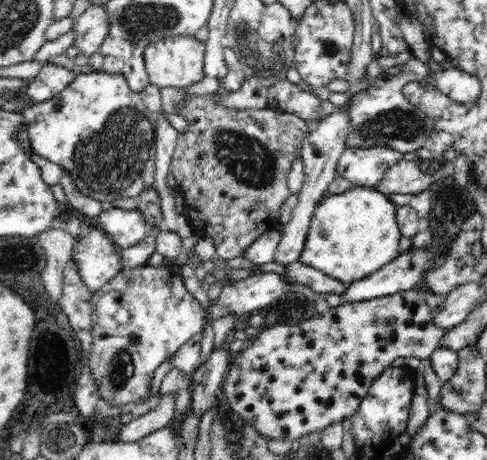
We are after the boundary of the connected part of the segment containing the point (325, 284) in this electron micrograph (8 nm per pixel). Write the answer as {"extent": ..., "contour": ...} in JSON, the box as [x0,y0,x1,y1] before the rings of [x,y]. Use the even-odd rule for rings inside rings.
{"extent":[288,261,348,298],"contour":[[[298,261],[288,264],[288,276],[292,277],[293,282],[303,284],[311,288],[318,296],[325,294],[343,298],[348,290],[347,283],[340,282],[336,278],[326,276],[321,270],[314,270],[309,266],[304,266]]]}

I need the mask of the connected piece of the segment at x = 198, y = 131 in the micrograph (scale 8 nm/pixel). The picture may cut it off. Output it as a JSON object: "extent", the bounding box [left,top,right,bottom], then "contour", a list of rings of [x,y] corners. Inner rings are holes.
{"extent":[161,87,311,261],"contour":[[[164,87],[164,88],[163,88],[163,89],[161,89],[161,101],[162,101],[162,107],[163,107],[163,108],[164,108],[164,111],[165,111],[165,113],[170,113],[170,114],[181,114],[181,115],[186,115],[186,117],[188,117],[188,123],[190,123],[190,126],[188,126],[188,132],[186,132],[186,134],[184,134],[184,136],[179,136],[179,138],[178,138],[178,142],[177,142],[177,146],[176,146],[176,150],[175,150],[175,154],[174,154],[174,158],[173,158],[173,160],[172,160],[172,163],[171,163],[171,168],[172,168],[172,169],[171,169],[171,172],[172,172],[172,175],[173,175],[173,178],[174,178],[174,179],[175,179],[175,180],[176,180],[176,181],[177,181],[177,184],[178,184],[178,188],[179,188],[179,191],[180,191],[180,192],[181,192],[181,194],[182,194],[182,195],[183,195],[183,197],[184,197],[184,200],[185,200],[185,201],[186,201],[186,204],[187,204],[187,205],[188,205],[188,207],[187,207],[187,208],[186,208],[186,210],[185,210],[185,212],[184,212],[184,215],[185,215],[185,216],[186,216],[186,218],[187,218],[187,219],[188,219],[188,220],[189,220],[189,221],[191,221],[191,225],[192,225],[192,226],[193,226],[193,228],[194,228],[194,229],[195,229],[195,230],[196,230],[196,232],[197,232],[197,233],[199,233],[199,234],[201,234],[201,235],[202,235],[202,236],[203,236],[203,235],[205,235],[205,236],[210,236],[210,238],[212,238],[212,240],[213,240],[213,243],[214,243],[214,244],[215,244],[215,255],[214,255],[214,256],[215,256],[215,259],[217,259],[217,258],[221,258],[221,259],[223,259],[223,260],[225,260],[225,261],[227,261],[227,260],[230,260],[230,258],[236,258],[236,257],[237,257],[237,256],[240,256],[240,253],[241,253],[241,251],[242,251],[242,250],[243,250],[243,249],[244,249],[244,248],[246,248],[246,246],[248,246],[248,245],[249,245],[249,244],[250,244],[250,243],[251,243],[251,242],[252,242],[252,241],[253,241],[253,240],[256,240],[256,238],[257,238],[257,237],[259,237],[259,236],[262,236],[262,234],[264,234],[264,232],[270,232],[270,230],[275,230],[275,229],[276,229],[276,228],[277,228],[277,227],[278,227],[278,225],[279,225],[279,223],[278,223],[278,215],[277,215],[277,212],[278,212],[278,209],[279,209],[279,208],[280,208],[280,205],[281,205],[281,204],[282,204],[282,203],[283,203],[283,202],[284,202],[284,201],[285,201],[285,200],[286,200],[286,198],[288,198],[288,196],[290,196],[290,194],[292,194],[292,193],[291,193],[291,192],[290,192],[290,189],[288,189],[288,185],[287,185],[287,182],[286,182],[286,178],[288,178],[288,173],[289,173],[289,172],[290,172],[290,170],[292,170],[292,164],[294,164],[294,160],[298,160],[298,158],[300,158],[300,157],[301,157],[301,156],[302,156],[302,142],[303,142],[303,140],[304,140],[304,138],[306,138],[306,135],[307,135],[307,134],[308,134],[308,133],[309,133],[309,131],[310,131],[310,129],[311,129],[311,127],[309,127],[309,126],[308,126],[308,124],[307,124],[307,123],[306,123],[306,122],[304,122],[304,121],[303,121],[303,120],[300,120],[300,118],[298,118],[298,117],[297,117],[297,116],[294,116],[294,114],[289,114],[289,113],[286,113],[286,112],[283,112],[283,113],[282,113],[282,112],[280,112],[280,111],[279,111],[279,112],[278,112],[278,111],[275,111],[275,110],[274,110],[274,109],[272,109],[272,108],[270,108],[270,107],[268,107],[268,108],[260,108],[260,109],[249,109],[249,108],[243,108],[243,109],[224,109],[224,108],[220,108],[220,107],[216,107],[216,103],[214,103],[214,101],[213,101],[213,98],[211,98],[211,94],[207,94],[207,95],[203,95],[203,96],[201,96],[201,97],[196,97],[196,98],[186,98],[186,99],[185,99],[185,98],[184,98],[184,97],[183,97],[183,96],[181,96],[181,95],[180,95],[180,93],[179,93],[179,92],[178,92],[178,91],[179,91],[179,89],[178,89],[178,88],[165,88],[165,87]],[[181,99],[185,99],[185,100],[187,100],[187,101],[186,101],[186,104],[187,104],[187,105],[186,105],[186,108],[185,108],[185,109],[184,109],[184,110],[182,110],[182,111],[179,111],[179,110],[178,110],[178,109],[177,109],[177,107],[178,107],[178,104],[179,104],[179,103],[180,103],[180,102],[183,102],[183,101],[179,101],[179,100],[181,100]]]}

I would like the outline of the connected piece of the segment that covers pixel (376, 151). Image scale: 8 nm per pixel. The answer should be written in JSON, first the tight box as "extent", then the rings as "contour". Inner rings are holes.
{"extent":[336,147,402,187],"contour":[[[346,147],[337,162],[336,174],[350,179],[356,187],[375,187],[385,170],[402,159],[402,153],[390,147]]]}

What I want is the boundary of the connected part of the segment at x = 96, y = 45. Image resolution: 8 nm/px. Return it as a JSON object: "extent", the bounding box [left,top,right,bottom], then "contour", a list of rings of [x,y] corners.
{"extent":[72,3,110,57],"contour":[[[92,3],[74,19],[72,30],[77,34],[74,44],[80,54],[90,57],[99,52],[102,42],[110,34],[110,13],[106,4]]]}

